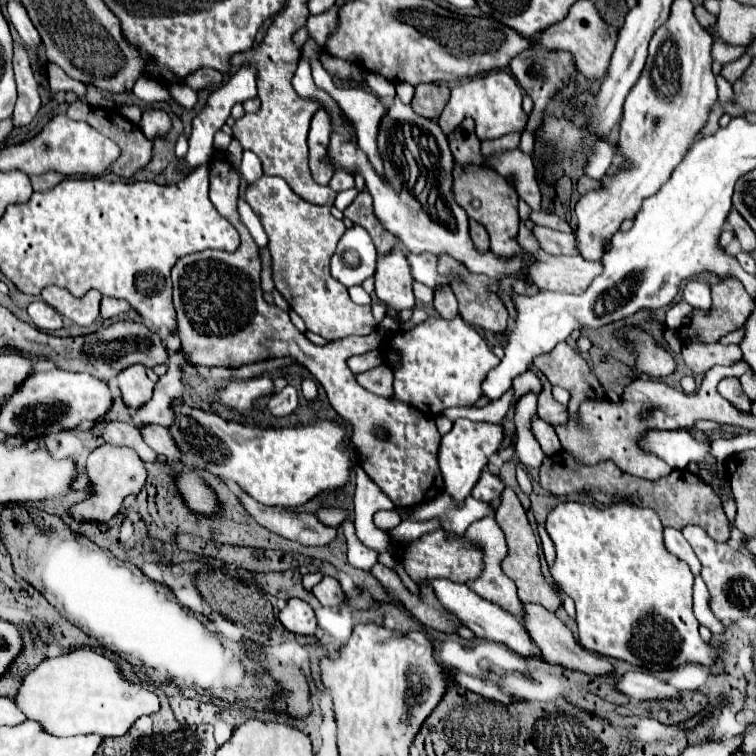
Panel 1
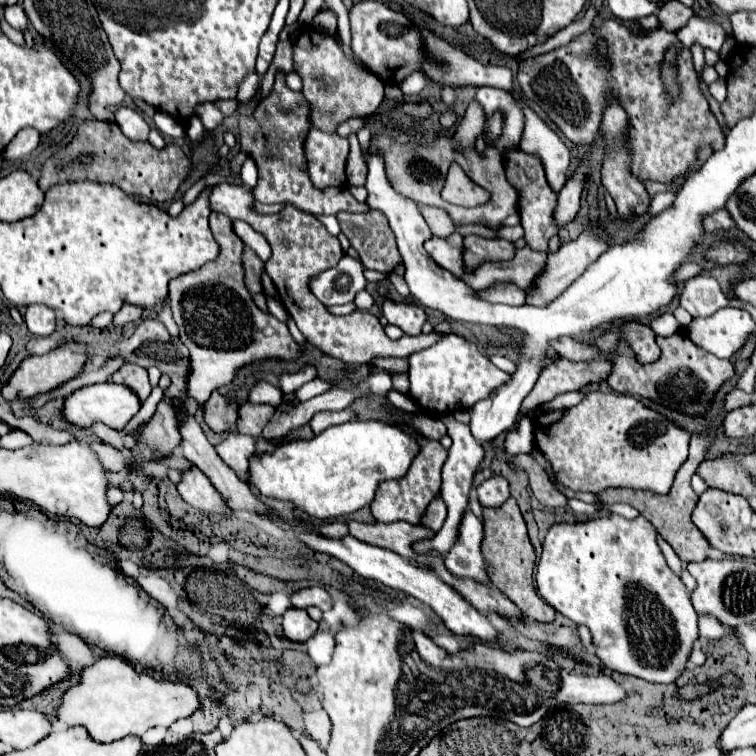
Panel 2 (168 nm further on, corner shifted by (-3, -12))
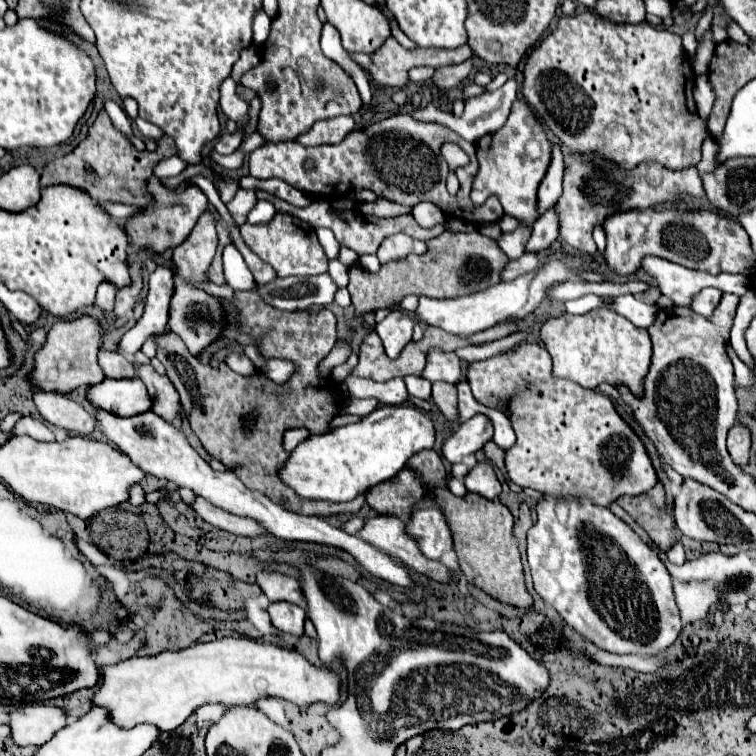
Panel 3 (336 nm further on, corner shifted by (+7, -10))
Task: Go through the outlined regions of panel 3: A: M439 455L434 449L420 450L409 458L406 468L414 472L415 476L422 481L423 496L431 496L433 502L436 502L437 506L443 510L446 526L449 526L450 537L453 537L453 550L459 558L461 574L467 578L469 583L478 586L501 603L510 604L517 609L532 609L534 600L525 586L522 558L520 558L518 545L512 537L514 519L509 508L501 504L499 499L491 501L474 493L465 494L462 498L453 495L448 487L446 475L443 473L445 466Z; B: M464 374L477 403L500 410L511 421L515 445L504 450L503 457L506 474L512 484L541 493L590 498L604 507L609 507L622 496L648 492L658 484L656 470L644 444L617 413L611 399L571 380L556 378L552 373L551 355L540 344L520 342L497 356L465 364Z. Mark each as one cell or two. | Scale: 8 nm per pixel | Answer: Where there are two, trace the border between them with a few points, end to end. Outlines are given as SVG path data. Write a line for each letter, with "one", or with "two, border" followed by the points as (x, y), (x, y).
A: one
B: one

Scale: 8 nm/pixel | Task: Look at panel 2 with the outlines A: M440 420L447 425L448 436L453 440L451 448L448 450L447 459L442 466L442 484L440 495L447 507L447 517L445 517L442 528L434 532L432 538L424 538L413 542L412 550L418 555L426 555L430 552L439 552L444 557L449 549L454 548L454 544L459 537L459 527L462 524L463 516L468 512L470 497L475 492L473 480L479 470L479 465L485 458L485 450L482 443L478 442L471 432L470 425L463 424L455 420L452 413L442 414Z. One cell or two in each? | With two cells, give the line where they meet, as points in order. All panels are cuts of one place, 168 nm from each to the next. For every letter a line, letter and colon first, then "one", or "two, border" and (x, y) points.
A: one

